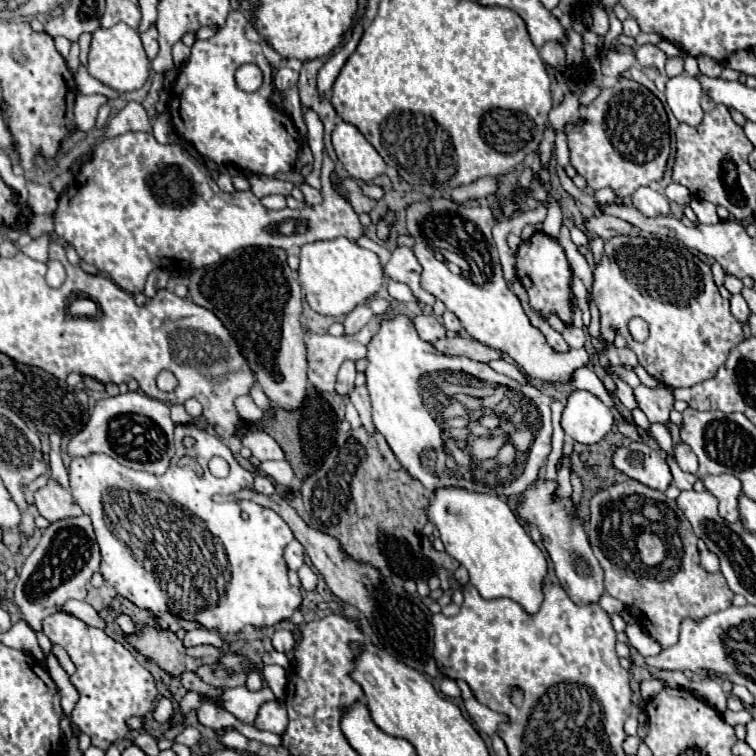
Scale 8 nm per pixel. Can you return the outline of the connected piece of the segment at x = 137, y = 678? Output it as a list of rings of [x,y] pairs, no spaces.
[[[66,611],[52,613],[44,619],[44,635],[52,643],[62,645],[76,665],[76,673],[70,679],[78,689],[80,699],[70,715],[70,721],[82,733],[92,737],[94,747],[106,751],[112,743],[124,739],[130,733],[126,719],[132,715],[146,717],[154,709],[152,703],[158,695],[156,681],[150,671],[134,657],[134,653],[120,641],[108,637],[102,629],[86,625]]]

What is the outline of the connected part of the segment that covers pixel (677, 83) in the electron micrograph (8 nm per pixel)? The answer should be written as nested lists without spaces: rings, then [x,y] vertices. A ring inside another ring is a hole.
[[[686,57],[684,59],[684,71],[678,77],[672,77],[666,83],[666,101],[672,109],[674,117],[680,123],[686,123],[690,127],[698,127],[704,111],[700,107],[702,87],[700,87],[700,69],[698,61]]]

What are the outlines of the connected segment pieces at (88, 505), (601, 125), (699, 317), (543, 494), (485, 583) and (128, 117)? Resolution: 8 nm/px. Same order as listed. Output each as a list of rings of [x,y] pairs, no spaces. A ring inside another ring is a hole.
[[[176,425],[174,437],[176,455],[162,477],[154,477],[144,471],[130,471],[108,455],[76,457],[68,467],[72,497],[82,511],[90,515],[96,531],[96,541],[102,553],[100,573],[106,583],[110,583],[122,597],[130,599],[140,609],[148,609],[152,613],[172,613],[180,619],[198,621],[206,629],[218,629],[220,633],[238,633],[246,625],[272,627],[284,619],[290,619],[302,601],[298,587],[288,583],[288,567],[282,559],[284,547],[294,539],[290,527],[272,509],[246,499],[228,499],[232,493],[252,489],[254,475],[236,463],[232,451],[222,443],[222,439],[196,429],[194,425]],[[184,437],[194,437],[194,447],[184,449]],[[214,455],[220,455],[230,463],[228,477],[218,479],[208,471],[208,461]],[[182,457],[196,459],[204,469],[204,475],[196,477],[192,469],[178,469],[178,461]]]
[[[620,79],[586,109],[580,131],[568,133],[570,165],[588,181],[592,189],[612,187],[618,199],[632,195],[638,187],[660,181],[670,155],[670,135],[666,111],[648,89],[630,79]]]
[[[618,235],[616,239],[606,241],[604,255],[600,263],[594,265],[592,297],[600,309],[602,339],[612,343],[616,333],[620,333],[626,339],[626,347],[636,353],[640,365],[668,387],[692,387],[710,379],[716,369],[726,363],[728,351],[744,339],[742,325],[730,313],[728,299],[722,299],[710,267],[680,243],[646,239],[640,235]],[[634,317],[642,317],[650,329],[648,339],[642,343],[628,331],[628,323]]]
[[[538,479],[524,493],[526,499],[524,499],[522,505],[518,505],[518,513],[520,513],[520,517],[524,517],[526,521],[530,521],[532,525],[536,525],[540,529],[544,545],[548,547],[548,555],[554,561],[558,581],[560,581],[562,589],[568,593],[568,597],[576,605],[598,603],[598,599],[604,593],[602,567],[600,567],[598,559],[594,557],[594,553],[590,549],[588,537],[586,537],[586,533],[582,529],[582,523],[574,515],[570,515],[570,511],[568,511],[572,507],[572,501],[570,499],[552,501],[554,489],[556,489],[556,481]]]
[[[446,487],[434,491],[434,497],[430,497],[428,519],[438,527],[446,553],[468,569],[470,583],[484,599],[508,597],[528,615],[538,613],[544,599],[542,585],[548,575],[548,561],[502,499]]]
[[[130,101],[106,125],[106,137],[116,137],[116,135],[122,135],[126,131],[148,131],[148,133],[152,131],[152,125],[150,125],[150,119],[146,115],[146,109],[136,101]]]

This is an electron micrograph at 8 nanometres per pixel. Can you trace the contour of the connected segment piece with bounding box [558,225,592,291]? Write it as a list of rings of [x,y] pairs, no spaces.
[[[562,225],[562,231],[560,231],[560,235],[558,235],[558,241],[560,241],[560,245],[562,245],[564,251],[566,251],[566,257],[568,257],[568,263],[570,263],[570,267],[572,267],[574,275],[578,275],[578,277],[582,279],[582,283],[586,285],[586,291],[590,291],[590,289],[592,289],[592,269],[590,269],[590,265],[586,263],[586,259],[578,253],[576,245],[570,241],[568,227]]]

